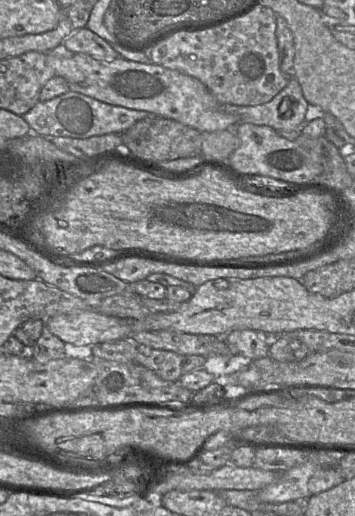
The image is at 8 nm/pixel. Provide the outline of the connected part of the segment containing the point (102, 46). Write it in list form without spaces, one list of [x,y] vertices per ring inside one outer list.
[[[87,27],[69,35],[62,45],[73,53],[84,53],[97,60],[111,62],[120,57],[109,42]]]

